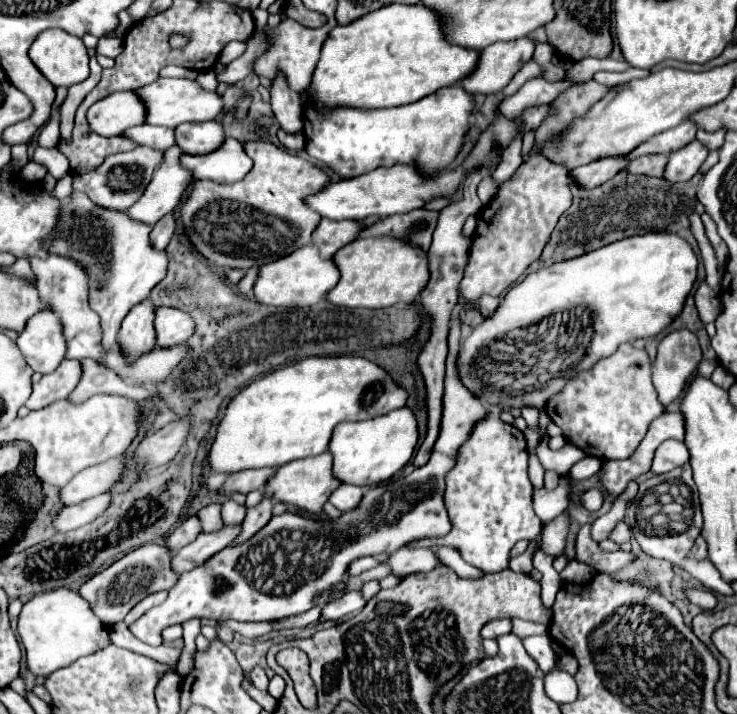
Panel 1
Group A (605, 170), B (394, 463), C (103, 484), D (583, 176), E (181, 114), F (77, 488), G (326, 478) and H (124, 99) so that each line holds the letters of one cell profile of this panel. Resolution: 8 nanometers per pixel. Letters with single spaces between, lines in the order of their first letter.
A D
B
C F
E
G
H

